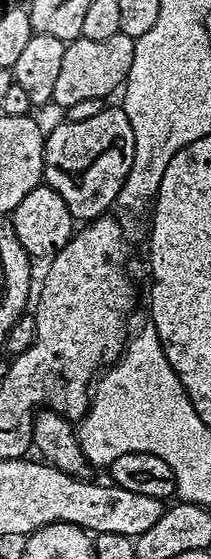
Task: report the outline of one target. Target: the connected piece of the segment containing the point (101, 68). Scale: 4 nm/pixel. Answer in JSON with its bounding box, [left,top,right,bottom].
[52,33,136,108]

